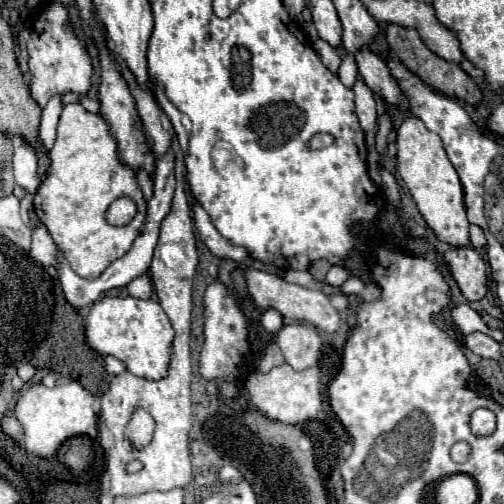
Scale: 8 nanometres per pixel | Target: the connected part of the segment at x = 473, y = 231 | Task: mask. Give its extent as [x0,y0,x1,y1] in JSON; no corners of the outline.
[470,225,486,249]

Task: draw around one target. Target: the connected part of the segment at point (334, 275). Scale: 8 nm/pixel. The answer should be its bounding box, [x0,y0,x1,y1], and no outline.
[326,267,348,287]

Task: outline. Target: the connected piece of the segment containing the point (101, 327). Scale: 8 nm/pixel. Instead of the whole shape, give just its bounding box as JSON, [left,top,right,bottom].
[86,297,174,381]

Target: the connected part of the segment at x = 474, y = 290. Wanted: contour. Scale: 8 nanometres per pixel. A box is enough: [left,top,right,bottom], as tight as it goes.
[438,247,486,301]

